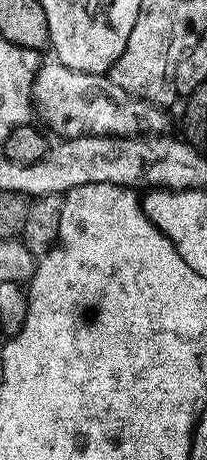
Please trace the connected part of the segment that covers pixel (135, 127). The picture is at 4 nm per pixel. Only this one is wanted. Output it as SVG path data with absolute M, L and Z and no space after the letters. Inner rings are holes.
M55 59L42 64L33 80L33 99L42 117L62 138L70 137L135 137L161 135L166 132L169 117L160 105L141 101L123 91L104 73L75 71Z

